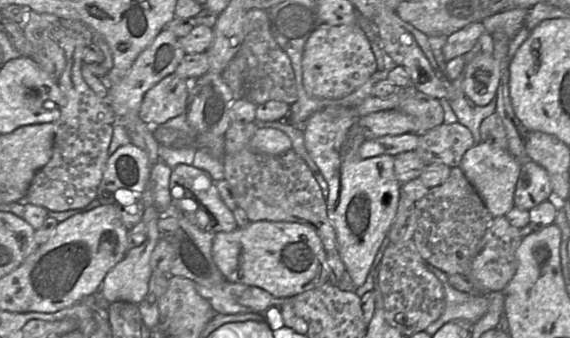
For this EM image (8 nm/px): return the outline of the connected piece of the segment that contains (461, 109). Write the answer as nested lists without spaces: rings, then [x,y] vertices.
[[[464,69],[458,79],[451,80],[456,89],[456,98],[449,100],[450,106],[455,112],[458,123],[467,127],[472,133],[474,145],[482,142],[480,135],[480,125],[484,119],[496,112],[496,96],[486,106],[470,106],[468,99],[462,92],[462,81],[464,79]]]

